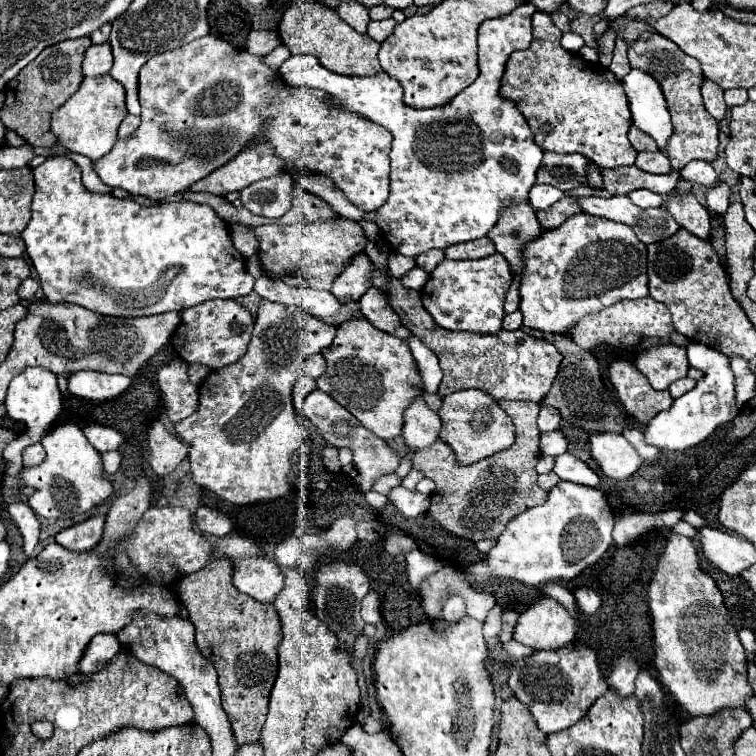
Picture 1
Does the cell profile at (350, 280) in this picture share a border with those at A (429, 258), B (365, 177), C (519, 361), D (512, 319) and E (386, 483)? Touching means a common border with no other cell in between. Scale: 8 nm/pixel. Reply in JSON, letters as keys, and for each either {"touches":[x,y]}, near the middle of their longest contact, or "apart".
{"A":"apart","B":"apart","C":{"touches":[369,275]},"D":"apart","E":"apart"}

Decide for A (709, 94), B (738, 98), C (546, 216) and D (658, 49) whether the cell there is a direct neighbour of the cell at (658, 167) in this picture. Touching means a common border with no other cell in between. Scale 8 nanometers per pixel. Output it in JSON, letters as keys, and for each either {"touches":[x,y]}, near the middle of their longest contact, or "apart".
{"A":"apart","B":"apart","C":"apart","D":{"touches":[669,160]}}

